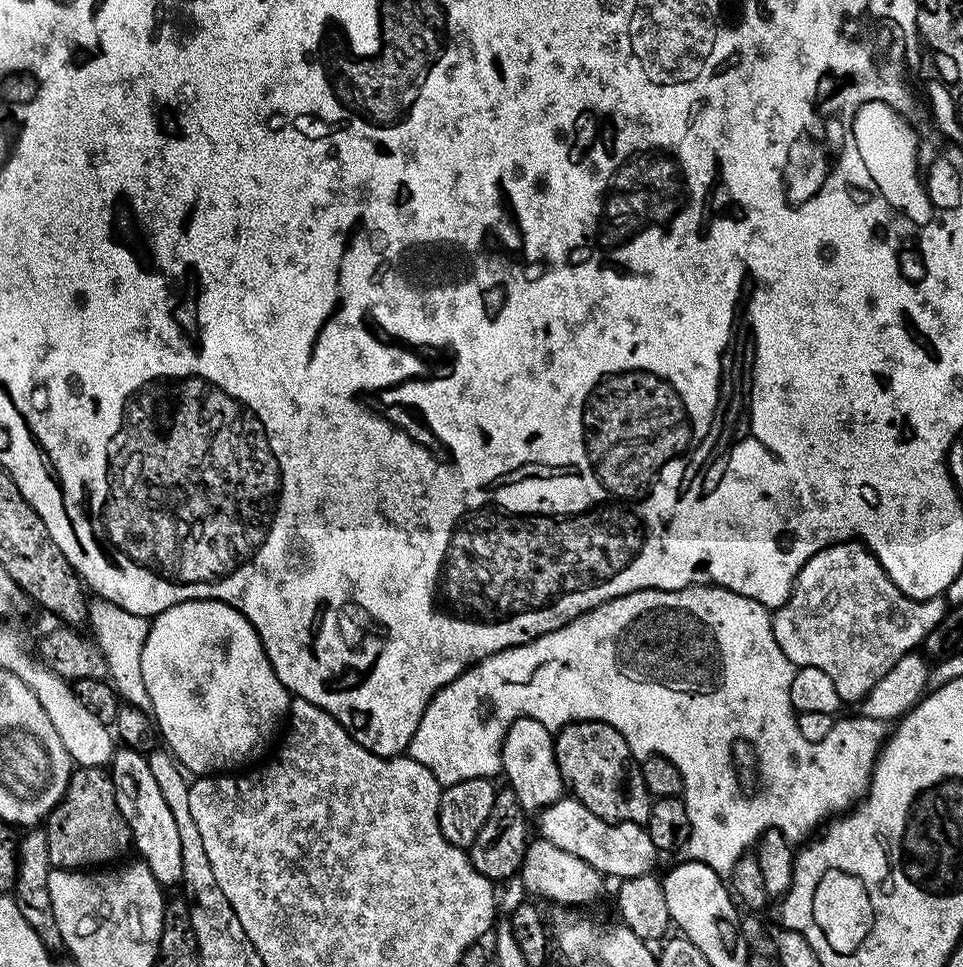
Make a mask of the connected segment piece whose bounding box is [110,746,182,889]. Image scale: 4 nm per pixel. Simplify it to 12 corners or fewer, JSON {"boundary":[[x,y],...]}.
{"boundary":[[113,751],[110,775],[132,848],[165,889],[182,842],[147,755]]}

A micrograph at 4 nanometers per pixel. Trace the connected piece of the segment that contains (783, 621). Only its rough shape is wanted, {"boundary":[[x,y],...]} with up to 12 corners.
{"boundary":[[859,542],[772,612],[782,654],[860,702],[944,620]]}

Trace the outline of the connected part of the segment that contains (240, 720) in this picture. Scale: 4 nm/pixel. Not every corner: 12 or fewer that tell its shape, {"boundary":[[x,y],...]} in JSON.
{"boundary":[[220,600],[151,617],[142,678],[167,751],[240,770],[290,693]]}

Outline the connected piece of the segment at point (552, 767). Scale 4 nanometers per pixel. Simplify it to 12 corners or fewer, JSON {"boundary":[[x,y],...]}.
{"boundary":[[520,716],[500,767],[525,813],[565,795],[553,733]]}

